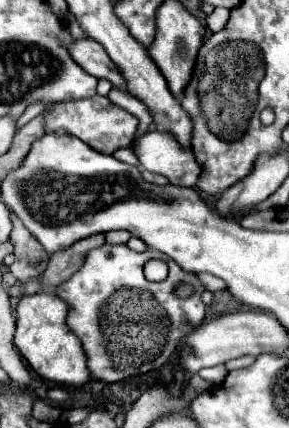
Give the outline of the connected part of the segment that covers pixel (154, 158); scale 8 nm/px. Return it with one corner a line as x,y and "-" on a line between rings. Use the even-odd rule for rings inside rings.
170,131
146,133
132,147
144,169
168,177
174,185
196,185
202,167
192,149
184,149

